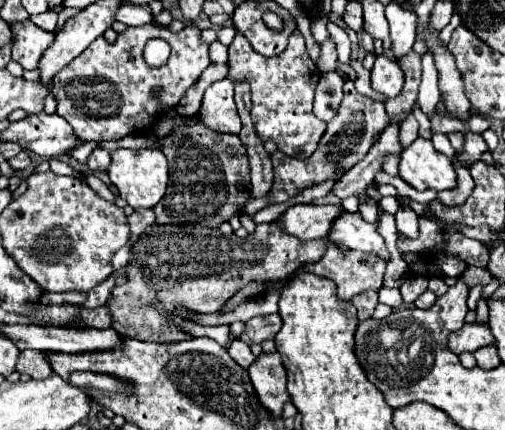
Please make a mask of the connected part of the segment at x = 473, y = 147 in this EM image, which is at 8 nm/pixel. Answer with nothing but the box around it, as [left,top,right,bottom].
[455,133,487,167]

